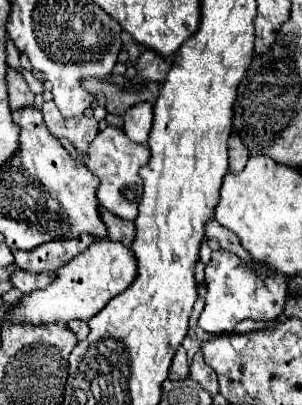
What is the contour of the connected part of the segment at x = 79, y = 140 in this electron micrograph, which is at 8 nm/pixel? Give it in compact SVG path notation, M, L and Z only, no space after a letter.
M52 100L44 102L42 114L44 114L44 122L46 122L48 130L56 138L70 140L78 152L86 152L98 134L98 120L94 116L82 114L78 118L62 118L62 114L58 112L58 108Z

